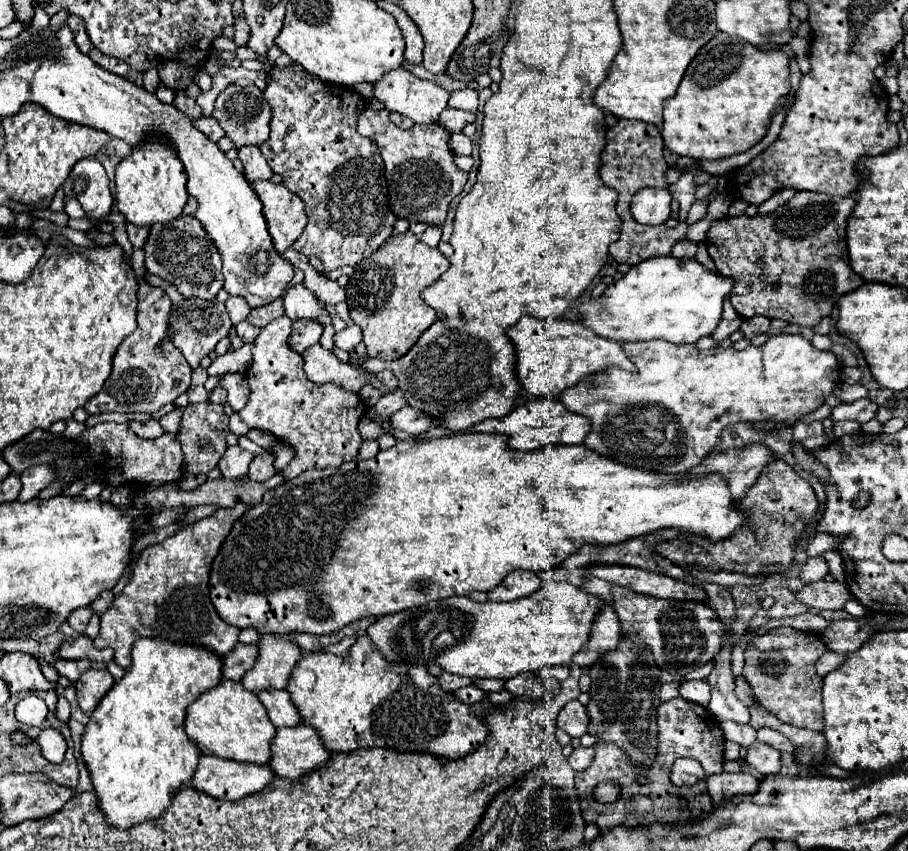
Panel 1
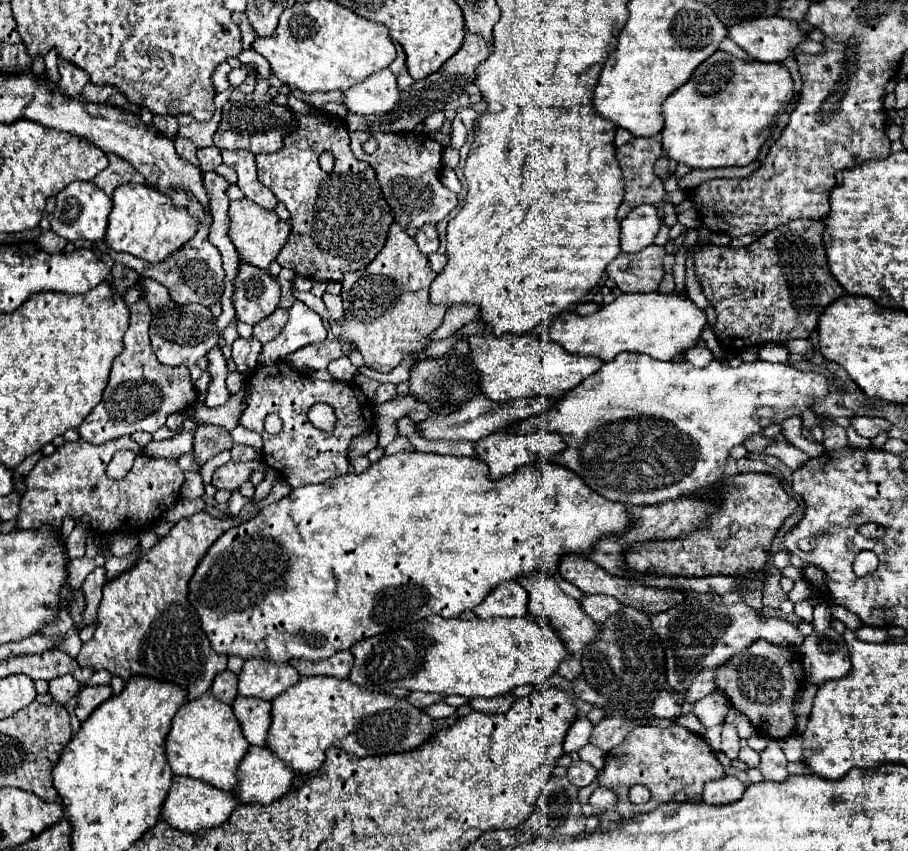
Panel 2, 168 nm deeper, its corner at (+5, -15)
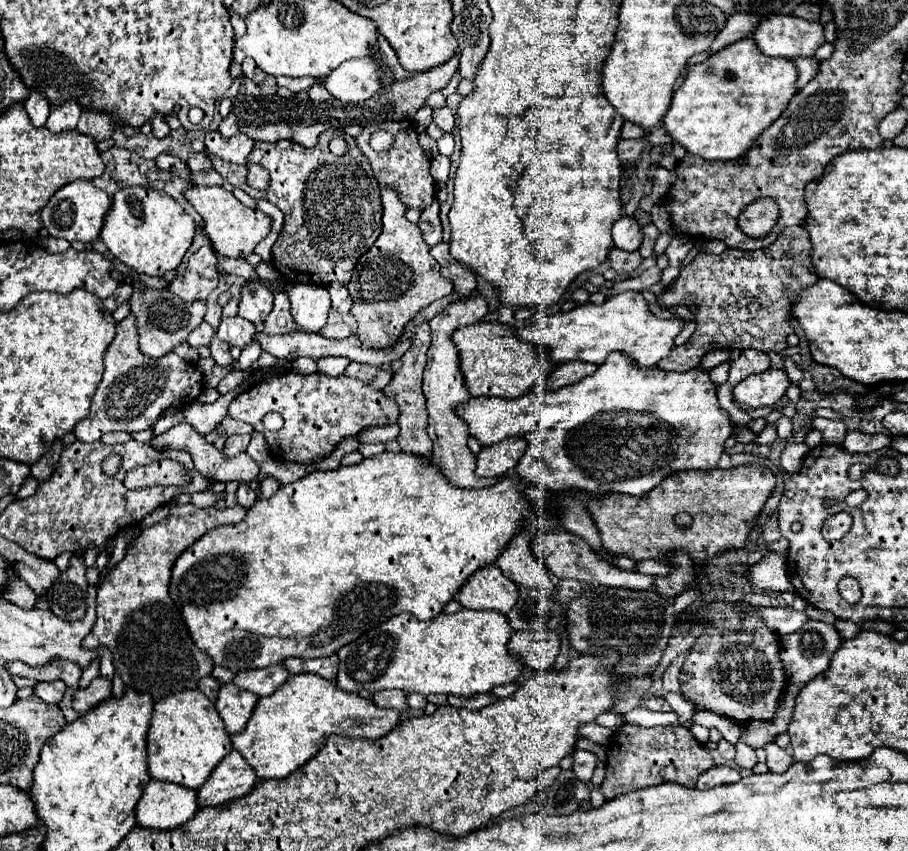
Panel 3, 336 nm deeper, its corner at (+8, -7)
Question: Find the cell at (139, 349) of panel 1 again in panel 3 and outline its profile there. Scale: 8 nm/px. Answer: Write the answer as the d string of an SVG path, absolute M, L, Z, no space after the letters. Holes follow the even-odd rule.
M128 315L116 327L116 337L106 349L104 355L104 377L94 393L90 415L74 427L78 441L92 443L98 441L104 433L110 431L128 431L138 433L152 427L160 413L168 407L184 409L202 393L202 373L192 365L180 359L176 353L168 353L160 359L148 357L138 349L138 331L134 315Z

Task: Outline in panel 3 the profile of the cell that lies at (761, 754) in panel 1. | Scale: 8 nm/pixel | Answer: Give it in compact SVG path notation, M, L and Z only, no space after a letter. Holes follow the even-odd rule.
M768 743L764 749L766 749L766 755L768 755L766 765L772 773L784 773L794 763L794 759L784 749L780 749L776 743Z

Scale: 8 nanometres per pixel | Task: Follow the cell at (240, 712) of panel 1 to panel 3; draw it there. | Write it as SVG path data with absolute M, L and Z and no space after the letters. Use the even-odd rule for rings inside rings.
M188 689L162 697L160 701L154 703L150 729L146 737L146 751L148 751L148 775L152 775L152 779L170 781L188 789L198 789L214 771L214 767L224 759L224 755L232 751L232 745L230 745L230 735L224 731L224 723L214 703L206 699L206 695L202 695L198 689Z

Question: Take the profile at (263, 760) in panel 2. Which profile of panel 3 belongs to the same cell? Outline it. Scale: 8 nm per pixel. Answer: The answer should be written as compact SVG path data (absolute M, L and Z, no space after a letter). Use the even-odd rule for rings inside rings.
M230 751L210 773L206 783L196 789L198 807L222 805L234 801L236 797L244 797L252 791L256 781L256 773L246 759L236 751Z

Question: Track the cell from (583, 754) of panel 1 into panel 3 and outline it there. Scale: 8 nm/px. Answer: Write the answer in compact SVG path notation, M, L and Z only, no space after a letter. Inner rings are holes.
M574 751L574 767L572 771L576 773L576 777L580 781L590 781L592 779L592 773L594 773L594 767L598 763L596 755L590 753L590 751Z

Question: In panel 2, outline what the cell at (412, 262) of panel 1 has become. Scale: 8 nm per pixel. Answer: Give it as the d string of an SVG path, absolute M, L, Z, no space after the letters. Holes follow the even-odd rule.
M393 223L383 251L365 269L347 273L343 279L345 323L341 325L341 339L355 343L371 369L393 371L405 357L423 351L431 343L427 335L443 321L445 307L431 307L429 303L429 287L435 277L437 273L417 249L415 239Z

